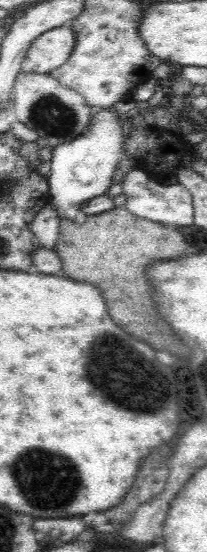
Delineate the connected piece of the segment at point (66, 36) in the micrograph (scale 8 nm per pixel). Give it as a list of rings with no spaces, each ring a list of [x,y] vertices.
[[[68,24],[50,29],[29,46],[21,69],[30,74],[50,74],[67,61],[73,46],[74,35]]]

